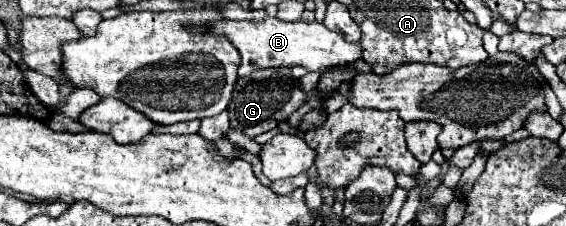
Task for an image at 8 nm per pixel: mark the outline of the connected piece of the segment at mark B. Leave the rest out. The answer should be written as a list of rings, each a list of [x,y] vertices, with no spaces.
[[[266,18],[264,22],[244,20],[222,20],[210,26],[212,34],[226,36],[240,52],[242,62],[238,66],[238,76],[250,76],[256,70],[264,68],[292,68],[304,66],[308,72],[320,72],[338,64],[352,64],[362,58],[362,44],[348,42],[344,36],[330,32],[322,22],[282,22],[278,18]]]

